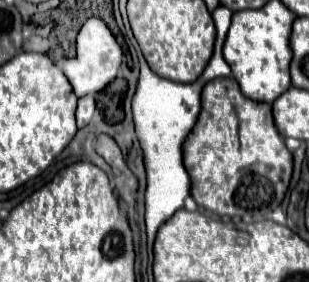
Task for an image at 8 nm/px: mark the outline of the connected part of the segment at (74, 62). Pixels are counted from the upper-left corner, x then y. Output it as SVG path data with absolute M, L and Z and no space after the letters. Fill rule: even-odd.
M93 17L85 21L85 25L81 27L81 33L77 35L77 57L63 63L63 73L69 79L77 97L95 95L117 77L121 61L123 61L123 51L115 41L115 37L111 35L109 27L101 19Z

